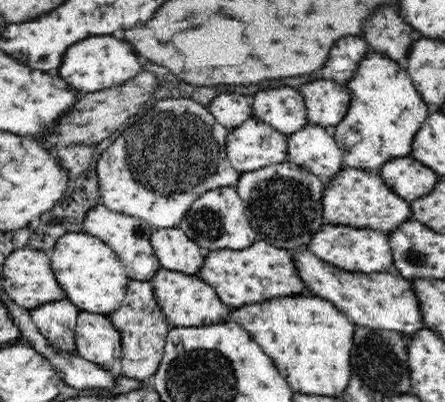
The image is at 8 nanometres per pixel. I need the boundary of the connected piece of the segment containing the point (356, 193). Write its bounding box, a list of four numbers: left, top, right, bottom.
[322,166,411,234]

